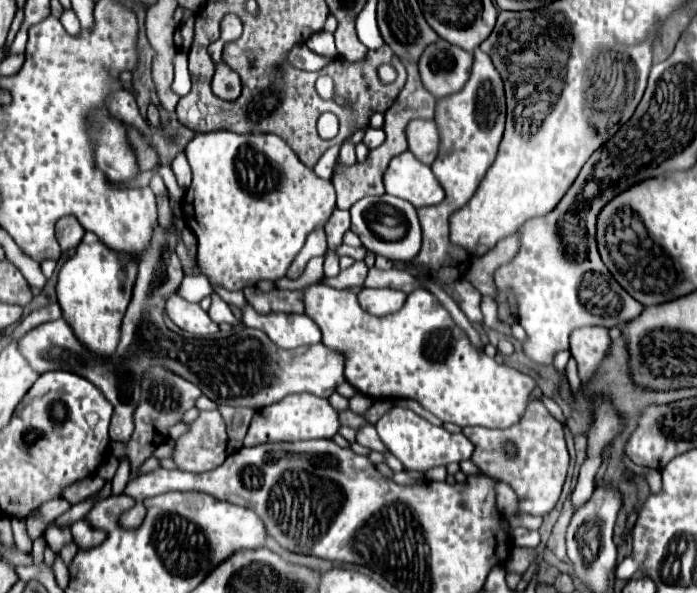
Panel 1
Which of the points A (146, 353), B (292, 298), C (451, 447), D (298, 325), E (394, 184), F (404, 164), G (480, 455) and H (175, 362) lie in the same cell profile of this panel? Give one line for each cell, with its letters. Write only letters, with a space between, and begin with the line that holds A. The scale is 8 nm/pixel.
A H
B
C
D
E F
G

